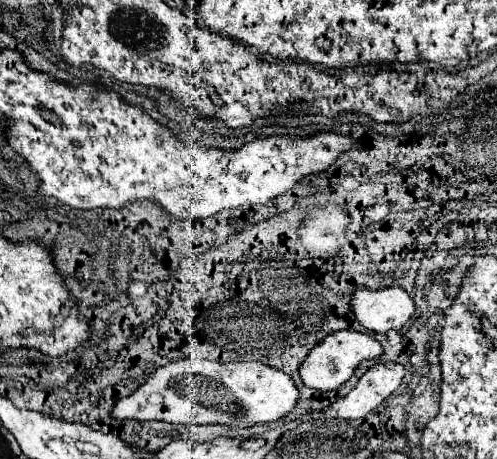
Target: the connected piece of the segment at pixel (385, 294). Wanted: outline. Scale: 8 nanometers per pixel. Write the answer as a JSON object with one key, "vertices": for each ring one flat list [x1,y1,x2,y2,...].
{"vertices":[[385,287,379,291,359,289,359,291,355,291,355,297,351,301,351,309,353,309,357,321,373,333,399,331,415,315,415,303,403,287]]}

